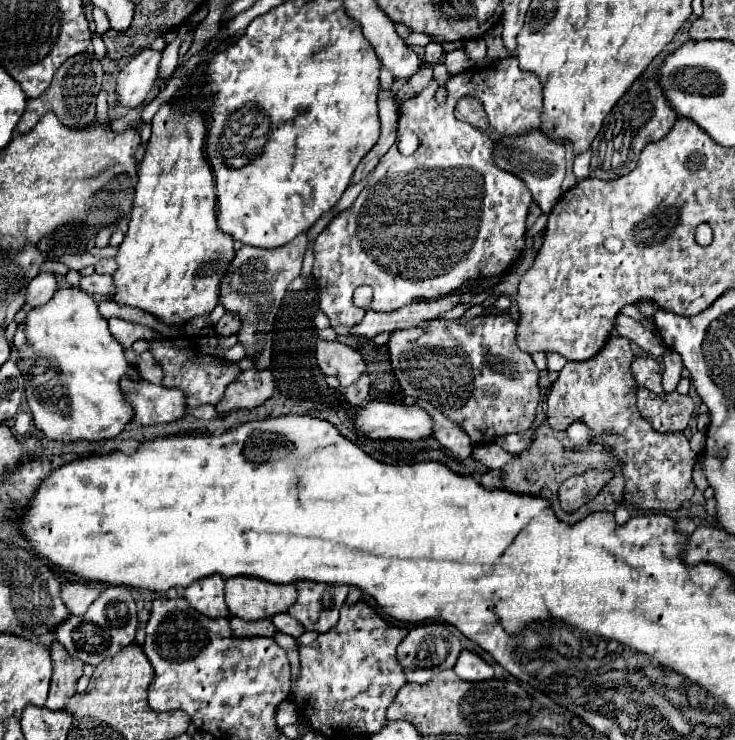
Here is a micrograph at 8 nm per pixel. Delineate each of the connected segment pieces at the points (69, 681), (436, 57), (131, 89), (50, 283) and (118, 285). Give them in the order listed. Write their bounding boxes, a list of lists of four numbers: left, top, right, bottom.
[[46,648,84,710],[424,42,444,66],[116,48,160,108],[26,272,58,308],[108,102,234,326]]

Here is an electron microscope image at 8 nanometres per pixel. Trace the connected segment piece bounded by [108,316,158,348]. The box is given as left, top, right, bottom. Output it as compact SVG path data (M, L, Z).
M118 316L108 318L110 324L110 332L112 336L124 346L130 348L136 340L154 340L154 336L158 334L158 330L150 328L150 326L142 326L142 324L134 324L128 320L122 320Z

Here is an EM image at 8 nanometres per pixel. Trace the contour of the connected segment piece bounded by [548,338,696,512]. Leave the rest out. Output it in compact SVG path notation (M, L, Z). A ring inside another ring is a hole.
M610 338L606 350L598 354L598 358L592 358L590 362L568 362L562 370L558 380L550 388L548 398L548 424L552 430L564 432L572 422L580 420L588 426L590 436L602 442L602 446L622 464L624 474L624 500L642 510L666 510L674 512L678 510L686 500L694 494L694 482L692 482L692 468L696 462L696 452L690 456L690 444L688 438L678 434L658 434L638 412L636 408L636 390L638 384L632 376L632 360L634 354L630 350L630 342L626 338Z

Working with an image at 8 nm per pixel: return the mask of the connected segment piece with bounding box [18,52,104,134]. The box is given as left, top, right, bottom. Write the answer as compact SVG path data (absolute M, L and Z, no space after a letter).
M84 52L84 54L74 56L74 58L68 58L60 66L60 70L54 74L54 80L52 80L50 88L46 90L46 94L42 94L42 98L28 100L26 112L22 114L22 118L18 122L18 132L20 134L30 132L40 122L40 118L46 112L54 112L58 116L58 120L64 126L68 126L68 128L82 130L82 128L92 126L94 124L94 118L96 118L96 96L100 92L102 76L104 76L102 64L100 64L98 58L94 58L94 54Z

